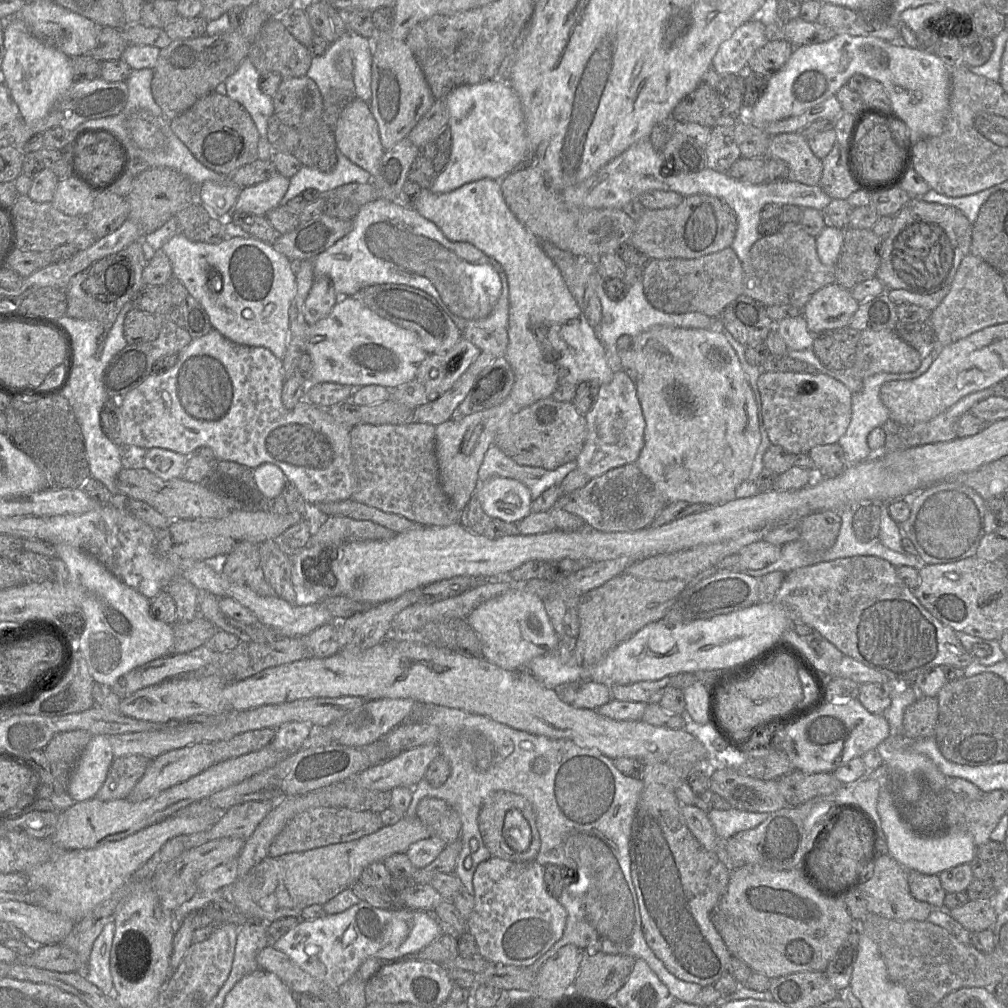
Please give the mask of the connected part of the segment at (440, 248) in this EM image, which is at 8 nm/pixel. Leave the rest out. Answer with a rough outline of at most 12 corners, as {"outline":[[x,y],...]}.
{"outline":[[360,206],[312,261],[340,297],[405,284],[507,329],[501,265],[411,206]]}

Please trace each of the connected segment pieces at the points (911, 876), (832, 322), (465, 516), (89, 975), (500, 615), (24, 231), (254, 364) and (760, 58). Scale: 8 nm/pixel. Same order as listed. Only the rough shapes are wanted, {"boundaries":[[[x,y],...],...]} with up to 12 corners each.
{"boundaries":[[[907,870],[910,893],[945,908],[939,875]],[[833,282],[802,309],[814,335],[849,326],[859,302]],[[475,493],[459,523],[487,538],[519,535],[517,524],[488,516]],[[114,922],[95,940],[83,973],[106,995],[114,995],[110,953]],[[510,589],[465,620],[505,670],[560,645],[542,599]],[[19,195],[15,247],[53,251],[86,228],[52,202]],[[215,329],[120,400],[123,446],[351,499],[353,427]],[[770,40],[755,51],[746,71],[770,77],[794,47]]]}

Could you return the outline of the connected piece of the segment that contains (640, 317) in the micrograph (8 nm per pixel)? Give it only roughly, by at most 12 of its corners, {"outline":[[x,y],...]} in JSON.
{"outline":[[642,280],[612,301],[600,284],[595,328],[605,349],[621,335],[662,325],[722,330],[719,318],[666,313],[646,299]]}

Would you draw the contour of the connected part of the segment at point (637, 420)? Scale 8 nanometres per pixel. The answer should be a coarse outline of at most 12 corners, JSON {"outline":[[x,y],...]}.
{"outline":[[624,372],[600,386],[577,468],[593,479],[637,461],[645,419]]}

